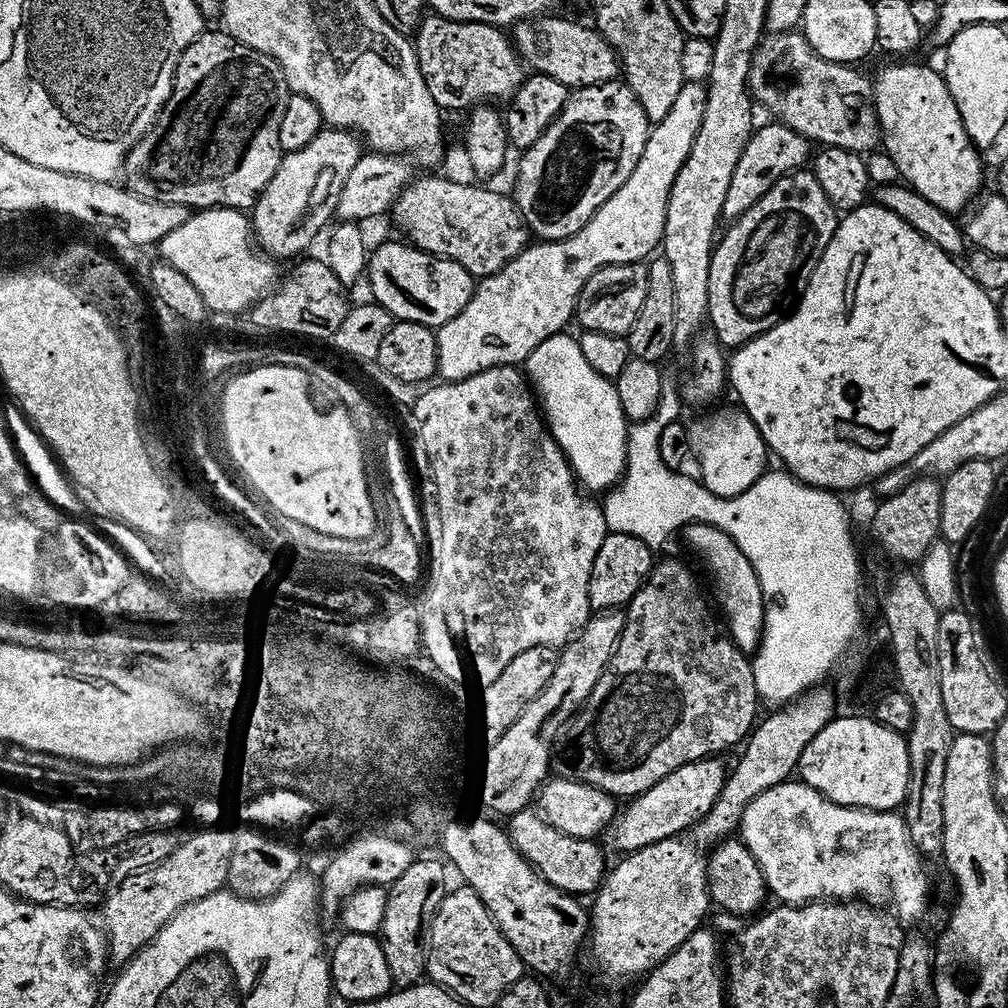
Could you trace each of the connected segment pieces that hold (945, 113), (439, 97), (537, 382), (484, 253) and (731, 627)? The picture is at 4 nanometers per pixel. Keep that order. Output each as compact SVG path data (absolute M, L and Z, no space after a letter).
M892 64L882 69L876 80L874 76L874 103L880 119L883 151L894 158L894 166L898 166L900 171L900 180L922 194L922 198L934 202L934 206L943 212L963 213L977 199L976 191L984 180L984 164L980 161L981 149L966 134L962 117L943 75L924 64Z
M428 14L414 33L414 47L422 78L430 90L430 98L441 110L471 109L481 102L507 102L518 90L526 75L526 65L515 44L495 24L479 24L471 20L451 20Z
M568 335L551 336L546 338L546 342L538 345L526 361L526 372L530 377L531 387L538 397L538 404L542 409L546 427L556 440L558 447L568 457L568 464L577 481L585 489L604 488L603 490L608 490L624 474L630 422L624 417L622 402L618 402L615 383L607 380L602 374L598 374L598 370L594 370L594 366L590 366L586 358L582 358L579 339L575 335Z
M419 176L400 191L390 209L390 217L408 235L407 243L413 248L456 260L477 278L502 270L506 262L524 251L530 233L511 195L499 196L492 188L459 184L444 176Z
M693 522L683 529L683 536L685 542L704 559L704 564L708 567L712 588L720 603L719 611L732 643L738 645L745 654L755 653L760 647L760 636L764 632L764 603L762 586L758 582L758 574L754 574L754 566L750 566L750 558L746 558L742 550L738 550L738 542L734 542L730 534L709 524Z

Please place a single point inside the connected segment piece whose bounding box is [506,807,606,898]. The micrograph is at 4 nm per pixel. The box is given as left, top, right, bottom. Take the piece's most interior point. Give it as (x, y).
(574, 865)

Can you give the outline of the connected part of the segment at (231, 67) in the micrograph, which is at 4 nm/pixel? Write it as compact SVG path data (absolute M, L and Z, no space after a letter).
M201 31L194 42L182 50L170 98L144 137L124 157L123 183L129 192L157 204L187 204L196 210L250 210L266 182L274 178L274 170L278 170L282 155L278 130L282 126L282 114L286 110L290 89L284 81L284 71L274 57L238 42L227 31L208 31Z

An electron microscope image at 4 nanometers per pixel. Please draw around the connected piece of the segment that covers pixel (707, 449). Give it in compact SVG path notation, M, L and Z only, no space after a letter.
M739 405L724 406L718 408L704 416L694 419L687 423L687 438L690 454L696 458L700 473L699 479L711 493L718 497L736 497L744 493L763 476L767 471L766 458L768 459L767 444L761 436L761 432L754 426L753 420L747 411Z

